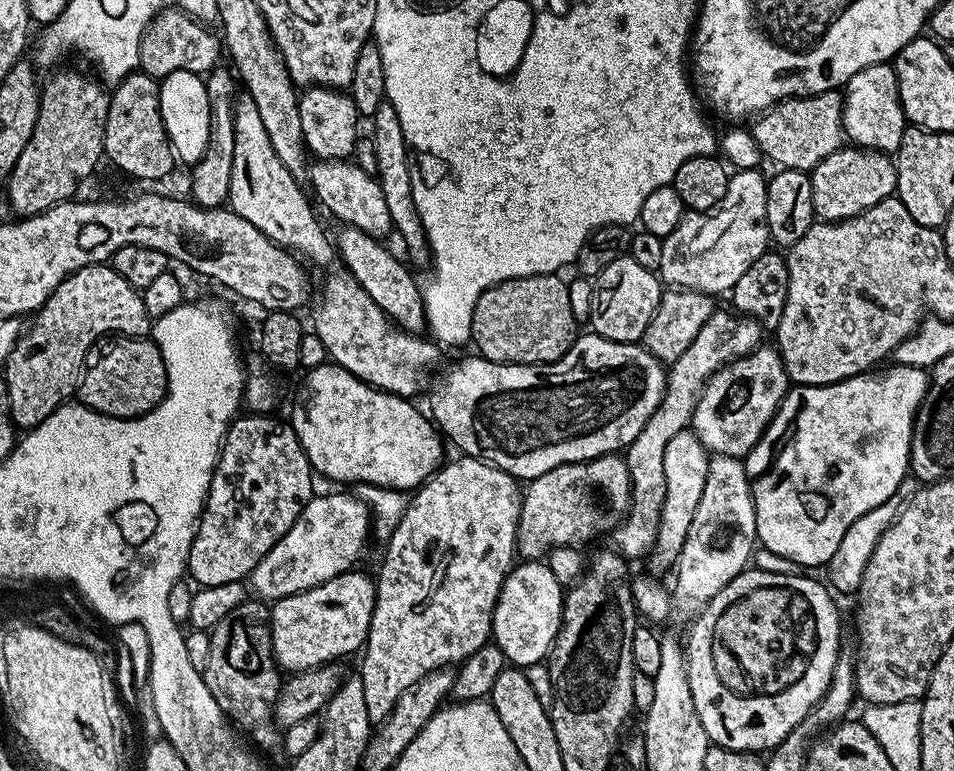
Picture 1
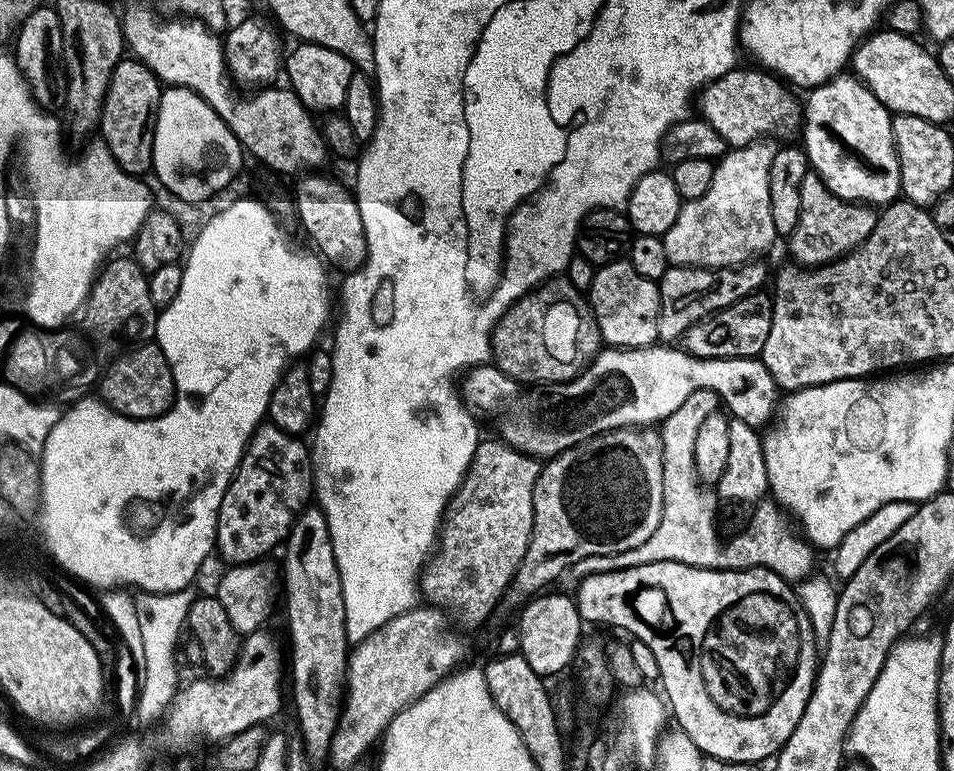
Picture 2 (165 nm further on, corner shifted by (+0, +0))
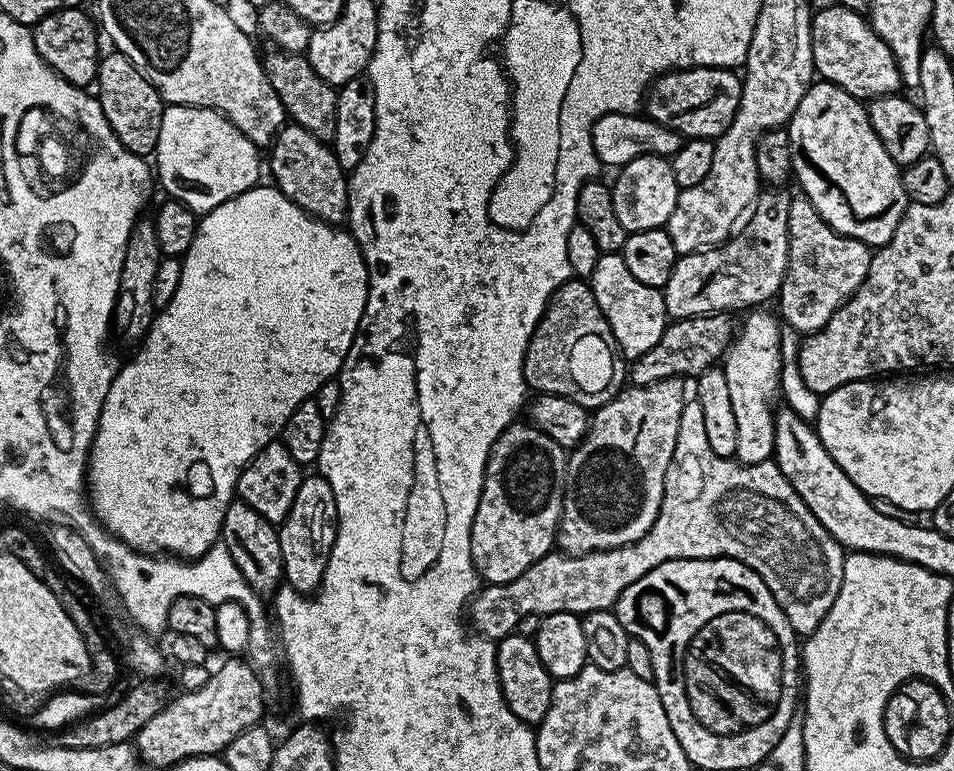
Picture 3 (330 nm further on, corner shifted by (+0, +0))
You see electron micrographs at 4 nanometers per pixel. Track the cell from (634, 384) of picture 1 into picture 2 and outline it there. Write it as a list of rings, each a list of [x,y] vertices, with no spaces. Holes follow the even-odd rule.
[[[604,346],[589,362],[587,368],[572,380],[549,384],[539,390],[529,391],[532,393],[528,397],[525,395],[515,405],[515,408],[517,407],[516,424],[502,429],[501,432],[498,432],[498,436],[505,444],[517,448],[520,452],[525,452],[527,456],[551,458],[615,428],[659,425],[670,414],[674,414],[674,410],[678,410],[678,406],[682,406],[682,402],[686,402],[686,398],[690,398],[690,394],[694,394],[698,390],[710,390],[722,401],[723,407],[735,419],[746,422],[746,426],[757,430],[771,425],[778,412],[776,383],[770,370],[766,370],[763,360],[759,358],[750,356],[730,358],[729,360],[698,358],[691,356],[680,346],[653,346],[650,348]]]

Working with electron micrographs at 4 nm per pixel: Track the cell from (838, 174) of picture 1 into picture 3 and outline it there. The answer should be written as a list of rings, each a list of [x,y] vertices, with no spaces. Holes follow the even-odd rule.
[[[793,191],[788,197],[788,273],[784,275],[784,281],[778,293],[781,312],[779,315],[783,323],[801,334],[822,330],[826,322],[830,322],[833,314],[862,286],[870,270],[872,253],[873,249],[858,242],[858,238],[850,238],[835,232],[820,217],[818,210],[814,210],[814,202],[810,202],[810,198],[806,198],[804,192]]]

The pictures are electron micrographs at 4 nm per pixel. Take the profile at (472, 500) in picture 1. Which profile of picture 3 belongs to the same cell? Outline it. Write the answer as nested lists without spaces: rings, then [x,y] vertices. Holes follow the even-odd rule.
[[[513,422],[488,451],[484,485],[470,534],[476,575],[488,584],[518,578],[553,551],[564,509],[564,471],[568,452],[531,423]]]

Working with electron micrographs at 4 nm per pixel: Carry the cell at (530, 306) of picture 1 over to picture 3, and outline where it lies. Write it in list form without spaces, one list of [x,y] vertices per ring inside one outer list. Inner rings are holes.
[[[570,278],[554,292],[548,301],[547,310],[535,328],[527,344],[523,358],[523,378],[525,385],[537,395],[569,397],[584,408],[595,410],[610,401],[623,387],[626,380],[626,364],[616,347],[616,340],[598,306],[591,285],[580,278]]]

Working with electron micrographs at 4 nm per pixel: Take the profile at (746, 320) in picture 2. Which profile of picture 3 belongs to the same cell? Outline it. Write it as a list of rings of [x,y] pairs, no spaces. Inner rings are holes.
[[[714,312],[707,316],[691,316],[688,320],[669,323],[662,338],[646,350],[637,360],[631,361],[630,380],[635,387],[650,386],[671,376],[688,378],[700,376],[707,368],[723,361],[728,347],[734,339],[731,315],[728,312]]]

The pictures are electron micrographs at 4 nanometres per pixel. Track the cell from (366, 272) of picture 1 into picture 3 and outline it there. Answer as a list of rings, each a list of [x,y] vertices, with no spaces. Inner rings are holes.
[[[291,122],[270,145],[272,157],[266,164],[272,167],[275,187],[280,189],[290,202],[294,202],[303,212],[316,216],[327,224],[340,226],[348,219],[348,176],[346,169],[338,162],[336,153],[325,141],[314,138],[310,130]]]

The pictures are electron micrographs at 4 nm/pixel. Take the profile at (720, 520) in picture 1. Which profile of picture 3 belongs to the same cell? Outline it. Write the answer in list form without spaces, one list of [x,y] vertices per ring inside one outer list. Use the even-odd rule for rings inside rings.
[[[752,310],[747,313],[748,316],[744,320],[744,325],[739,325],[738,331],[735,333],[731,346],[728,347],[727,353],[722,361],[722,367],[726,374],[726,383],[730,386],[730,402],[734,405],[734,419],[738,426],[738,446],[736,447],[735,459],[739,460],[741,464],[757,464],[763,460],[771,460],[774,456],[774,422],[776,417],[774,415],[774,407],[772,403],[778,400],[778,393],[780,392],[780,329],[782,327],[781,321],[775,315],[764,312],[768,310]]]

